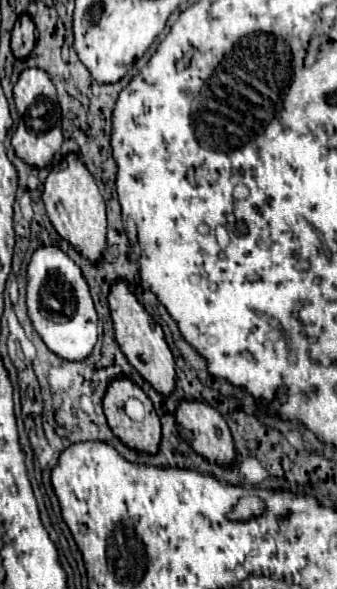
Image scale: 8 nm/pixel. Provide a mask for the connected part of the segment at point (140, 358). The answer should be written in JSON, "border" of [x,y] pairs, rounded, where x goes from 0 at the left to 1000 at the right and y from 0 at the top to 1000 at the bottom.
{"border":[[[350,475],[332,482],[320,499],[320,516],[344,560],[344,581],[356,584],[368,604],[421,635],[421,642],[451,652],[451,659],[499,672],[516,662],[516,604],[487,577],[481,557],[451,543],[451,537],[433,530],[409,503],[386,492],[374,475]]]}

